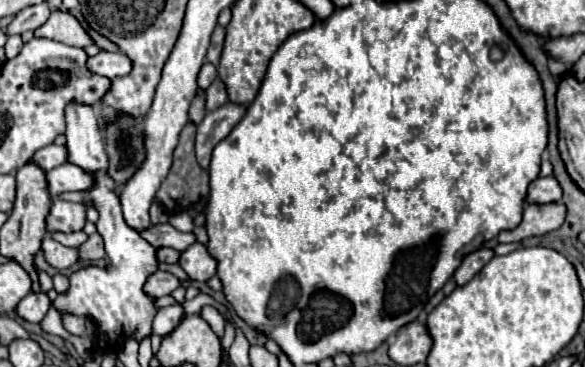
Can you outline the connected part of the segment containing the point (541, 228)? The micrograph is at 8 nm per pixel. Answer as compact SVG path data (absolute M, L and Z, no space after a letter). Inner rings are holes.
M551 202L551 204L527 204L523 210L523 220L515 230L501 232L497 236L499 242L519 242L529 236L543 236L551 230L557 230L565 220L565 204Z

